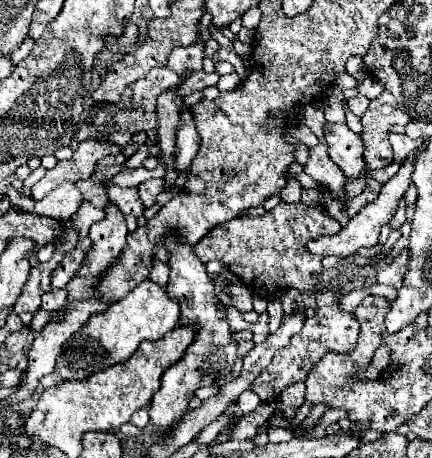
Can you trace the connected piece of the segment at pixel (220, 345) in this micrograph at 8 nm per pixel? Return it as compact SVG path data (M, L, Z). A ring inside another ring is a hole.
M168 233L164 237L164 249L168 251L168 267L170 267L170 281L168 281L168 295L172 299L180 301L182 315L180 325L194 325L196 337L192 345L184 351L180 361L176 361L172 367L166 369L162 375L162 387L152 397L152 405L148 409L150 421L160 429L168 431L170 425L174 425L184 413L188 411L188 401L194 397L194 391L202 385L214 385L218 377L224 377L232 371L236 361L236 349L238 343L234 341L234 331L226 323L226 317L222 313L222 301L214 293L214 283L206 273L204 263L194 255L190 245L180 245L176 241L174 233Z

